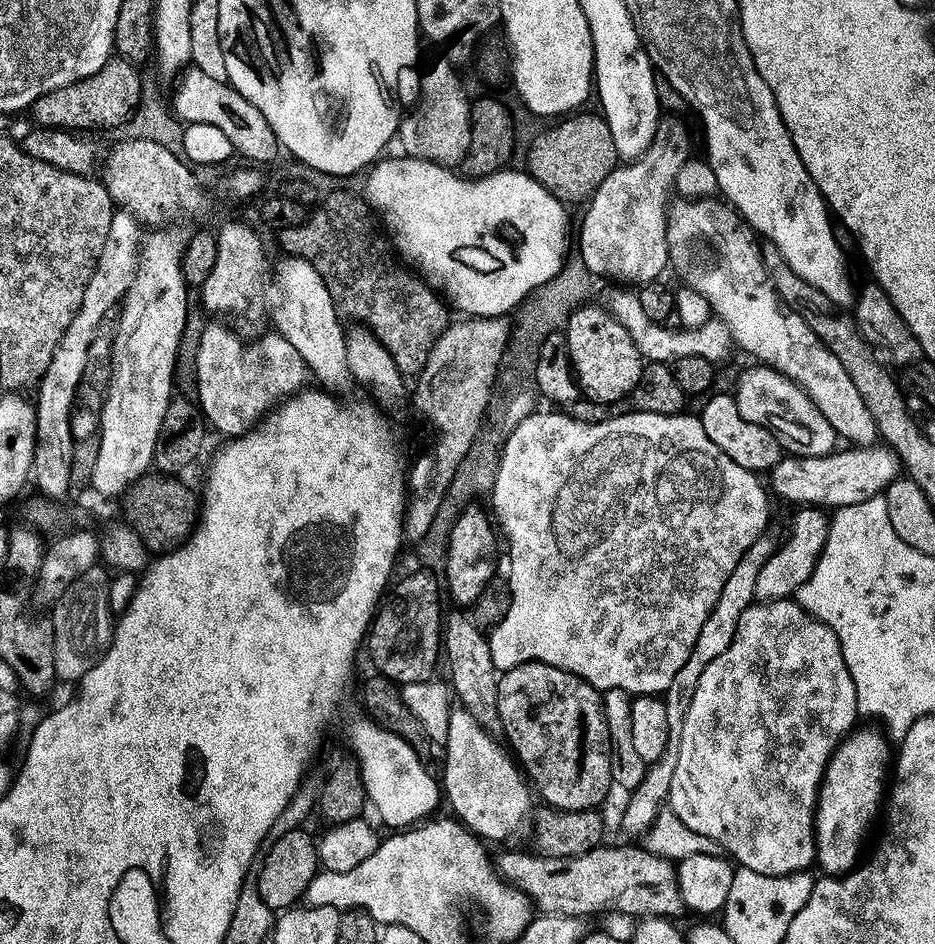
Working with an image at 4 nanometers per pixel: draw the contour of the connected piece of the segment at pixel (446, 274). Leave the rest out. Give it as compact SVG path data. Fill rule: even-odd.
M396 154L393 160L384 160L380 158L371 165L370 171L367 173L368 181L364 184L363 199L369 208L378 217L379 223L382 225L383 231L390 237L390 243L398 253L399 259L403 261L409 269L415 270L422 277L429 287L435 288L437 293L453 309L457 308L457 313L467 314L469 317L474 316L504 316L511 313L517 306L523 304L524 300L534 289L542 286L550 278L554 278L554 274L558 274L558 270L566 263L566 255L564 256L564 247L568 244L568 212L569 209L558 199L554 198L554 194L550 194L539 184L533 176L529 176L527 171L512 172L513 170L501 170L483 176L477 180L465 178L463 175L455 176L451 167L443 164L431 164L429 160L419 160L413 156L405 156Z

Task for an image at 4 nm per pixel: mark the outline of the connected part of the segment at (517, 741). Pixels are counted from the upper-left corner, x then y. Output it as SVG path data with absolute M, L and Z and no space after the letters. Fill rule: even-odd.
M537 660L514 666L498 679L498 718L511 755L518 761L535 795L539 799L541 796L547 807L562 812L596 810L607 798L608 791L613 791L612 739L604 717L604 702L598 689L582 678Z

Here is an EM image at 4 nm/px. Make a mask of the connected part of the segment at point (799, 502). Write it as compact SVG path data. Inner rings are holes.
M848 446L845 449L845 452L833 450L827 456L785 455L770 469L771 495L781 496L793 506L823 506L835 510L881 495L901 475L900 457L887 446Z

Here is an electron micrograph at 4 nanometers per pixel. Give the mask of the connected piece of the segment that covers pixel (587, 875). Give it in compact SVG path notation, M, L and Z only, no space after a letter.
M601 846L593 852L581 856L567 856L566 858L550 858L539 854L526 852L504 852L495 857L494 863L497 872L513 884L519 892L524 892L528 899L541 913L560 913L563 916L587 917L587 912L600 912L611 904L617 904L628 916L643 918L646 916L662 916L677 918L685 915L684 899L678 886L676 877L677 865L671 860L662 858L658 854L649 852L643 846L637 848L607 848Z

